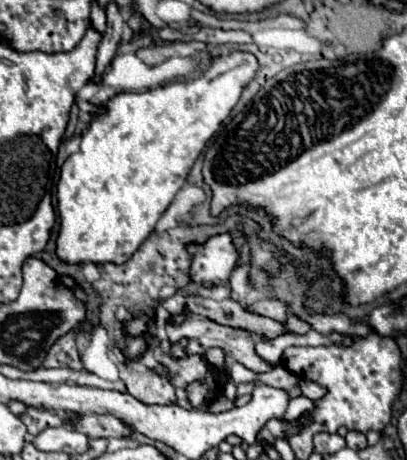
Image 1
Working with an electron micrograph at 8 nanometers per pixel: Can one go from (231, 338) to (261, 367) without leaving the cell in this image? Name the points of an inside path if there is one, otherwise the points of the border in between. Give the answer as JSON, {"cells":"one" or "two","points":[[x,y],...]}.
{"cells":"one","points":[[247,351]]}

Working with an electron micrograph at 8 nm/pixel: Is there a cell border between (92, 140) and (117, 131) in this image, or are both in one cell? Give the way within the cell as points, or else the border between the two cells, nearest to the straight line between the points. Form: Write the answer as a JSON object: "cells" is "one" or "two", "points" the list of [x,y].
{"cells":"one","points":[[90,153]]}

